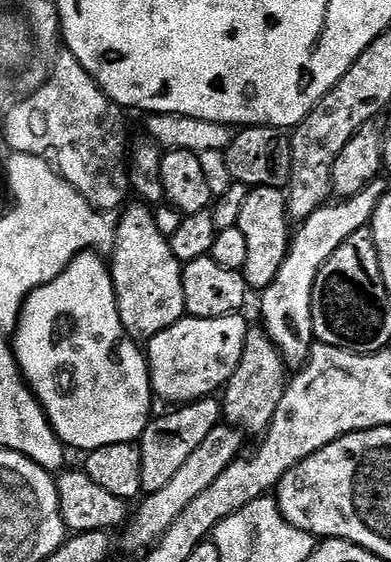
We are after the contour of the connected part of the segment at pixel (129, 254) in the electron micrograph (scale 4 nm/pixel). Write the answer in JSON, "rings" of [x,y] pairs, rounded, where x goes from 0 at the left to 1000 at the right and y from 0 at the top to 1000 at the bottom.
{"rings":[[[332,361],[307,379],[299,420],[284,443],[284,482],[304,566],[322,593],[343,601],[386,601],[448,580],[448,573],[478,560],[468,530],[468,472],[448,459],[430,420],[407,416],[391,381],[394,372],[368,361]]]}

